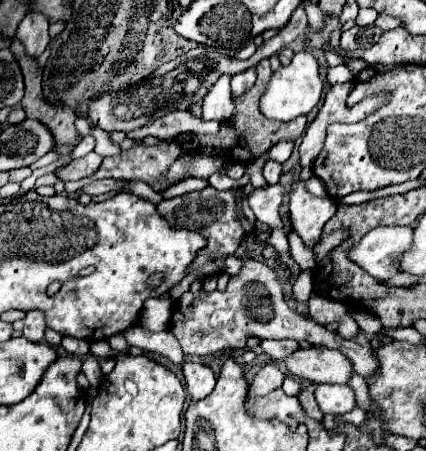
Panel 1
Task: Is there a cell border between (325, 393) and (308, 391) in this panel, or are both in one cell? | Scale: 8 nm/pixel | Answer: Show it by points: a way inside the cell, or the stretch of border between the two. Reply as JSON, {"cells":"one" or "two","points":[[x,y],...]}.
{"cells":"two","points":[[315,384],[314,395],[316,401],[318,402],[319,410],[325,415]]}

